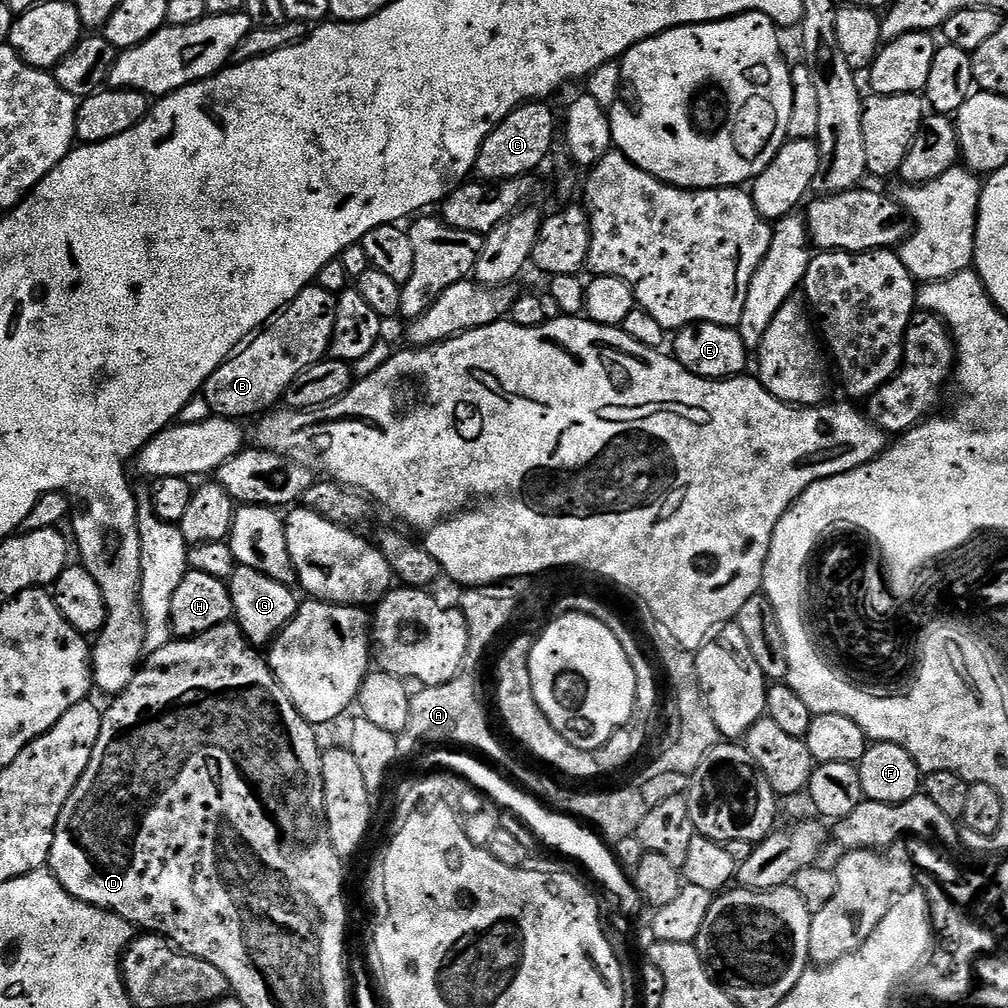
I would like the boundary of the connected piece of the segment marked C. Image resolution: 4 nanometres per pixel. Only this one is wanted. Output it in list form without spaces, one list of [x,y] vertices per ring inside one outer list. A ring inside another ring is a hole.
[[[529,102],[515,108],[484,140],[476,159],[475,175],[481,181],[513,180],[535,173],[535,168],[548,156],[552,143],[558,140],[558,118],[544,102]]]

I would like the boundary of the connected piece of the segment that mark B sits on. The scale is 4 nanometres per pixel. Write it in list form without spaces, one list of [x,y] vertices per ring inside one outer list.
[[[304,288],[267,327],[257,331],[243,347],[224,360],[202,389],[212,416],[244,422],[247,416],[259,417],[275,409],[275,404],[285,399],[290,382],[329,355],[337,299],[337,293],[325,288]]]

